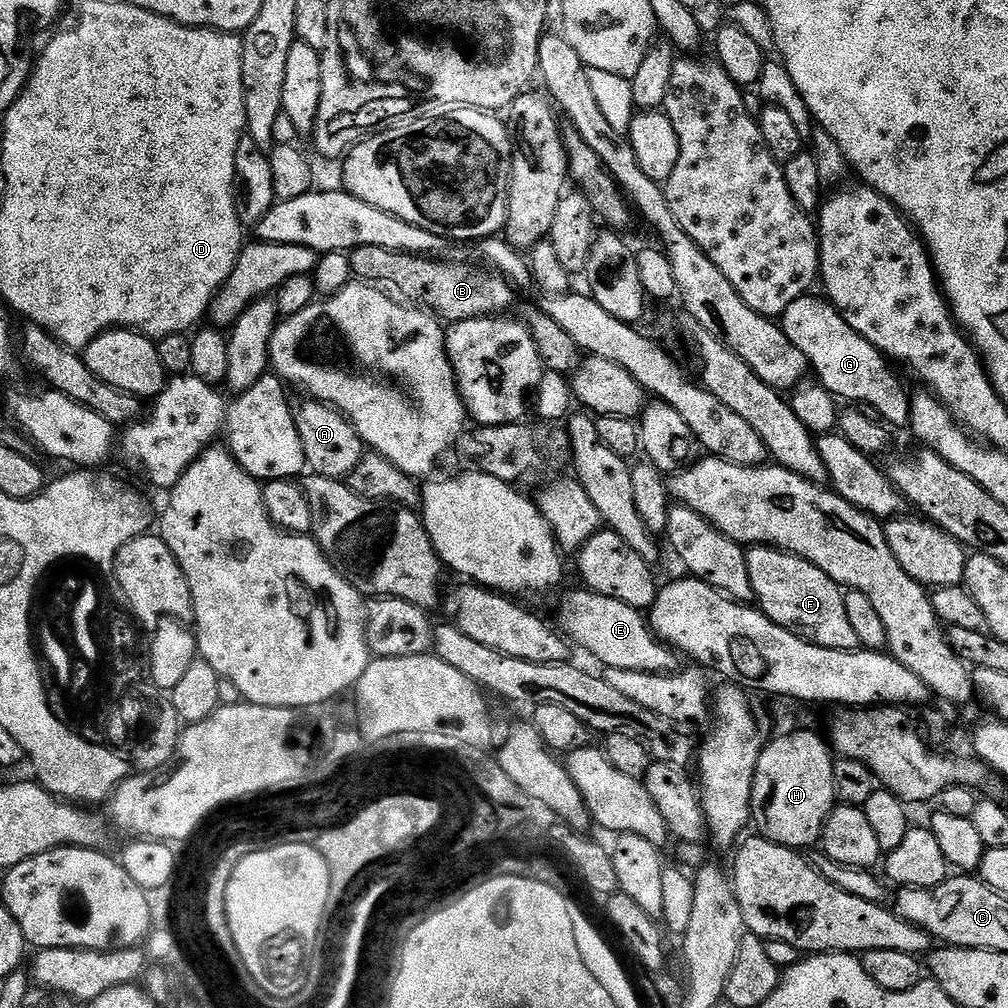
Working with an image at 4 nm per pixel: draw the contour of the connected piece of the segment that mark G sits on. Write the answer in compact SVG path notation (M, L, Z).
M816 295L803 296L786 306L784 315L778 320L786 338L790 338L790 342L794 342L802 354L806 354L814 376L816 372L815 379L827 392L841 401L853 400L856 406L874 406L883 423L893 429L903 424L905 427L912 419L912 401L903 382L892 373L893 365L873 344L866 342L866 338L862 338L862 334L858 334L858 330L854 330L846 318L842 318L831 300Z

